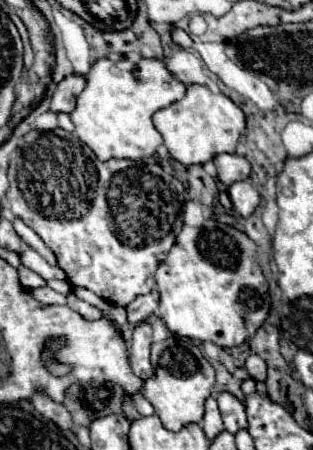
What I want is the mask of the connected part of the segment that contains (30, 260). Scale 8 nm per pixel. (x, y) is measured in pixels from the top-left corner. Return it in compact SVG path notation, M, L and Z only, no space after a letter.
M25 247L25 249L21 251L21 263L23 263L25 267L33 269L35 273L39 273L45 281L49 281L49 279L67 279L67 275L65 275L63 269L51 267L51 265L49 265L35 249L31 249L31 247Z

